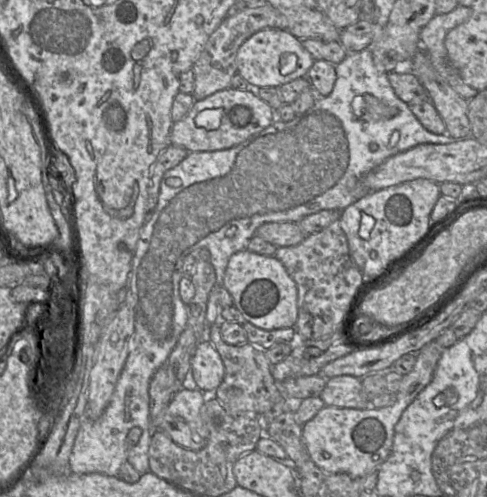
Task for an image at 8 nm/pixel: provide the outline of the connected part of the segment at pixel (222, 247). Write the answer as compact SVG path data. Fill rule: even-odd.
M370 48L357 52L348 52L345 59L336 65L336 72L337 78L332 92L327 96L317 97L315 104L305 113L296 115L294 119L289 122L283 122L277 119L275 112L275 121L270 126L260 131L259 133L251 136L244 142L229 149L189 152L183 161L181 161L174 168L171 168L164 173L160 183L159 195L156 206L141 229L132 259L132 269L129 274L129 280L124 292L123 304L128 304L129 306L131 306L135 314L135 330L129 342L128 356L124 367L118 377L111 400L101 417L95 421L90 421L88 419L85 419L83 415L83 421L75 438L72 452L69 458L69 466L73 474L82 475L99 473L107 476L117 477L121 465L125 462L131 464L131 466L141 475L150 472L149 446L151 437L153 435L153 428L151 425L149 414L149 384L154 373L160 367L164 366L167 362L170 353L176 346L176 343L181 333L187 325L188 305L184 304L180 297L179 283L181 278L183 277L183 261L188 254L198 248L208 249L208 251L210 252L210 263L213 265L216 274L216 286L222 286L225 270L230 257L239 251L247 250L249 241L255 235L258 227L262 224L269 222L298 223L304 217L317 213L321 210L342 211L362 197L366 196L368 193L370 193L370 189L365 188L363 185L363 177L371 170L382 164L389 157L407 151L419 144L444 145L454 141L454 139L448 134L437 135L429 132L424 128L424 126L419 122L419 120L412 112L410 106L396 95L392 85L390 84L388 73L379 70L376 67ZM135 427L140 428L142 432L141 437L138 443L129 452L126 452L125 440L127 438L128 432Z

